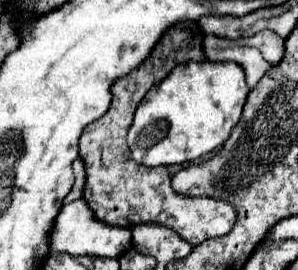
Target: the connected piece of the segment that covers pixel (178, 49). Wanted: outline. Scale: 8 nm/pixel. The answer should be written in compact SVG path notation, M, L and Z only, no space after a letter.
M179 22L171 26L157 42L149 58L127 78L119 78L119 82L115 82L111 110L83 130L79 140L79 158L83 160L87 172L83 200L93 210L95 218L99 218L101 222L121 228L135 228L145 222L161 224L175 230L191 246L197 246L207 238L225 236L233 228L237 218L235 208L231 208L223 200L215 200L207 196L191 198L173 192L169 170L165 166L147 168L143 164L137 164L131 158L127 146L127 130L147 90L159 84L177 64L187 60L205 60L201 42L203 42L203 30L199 28L199 24Z

